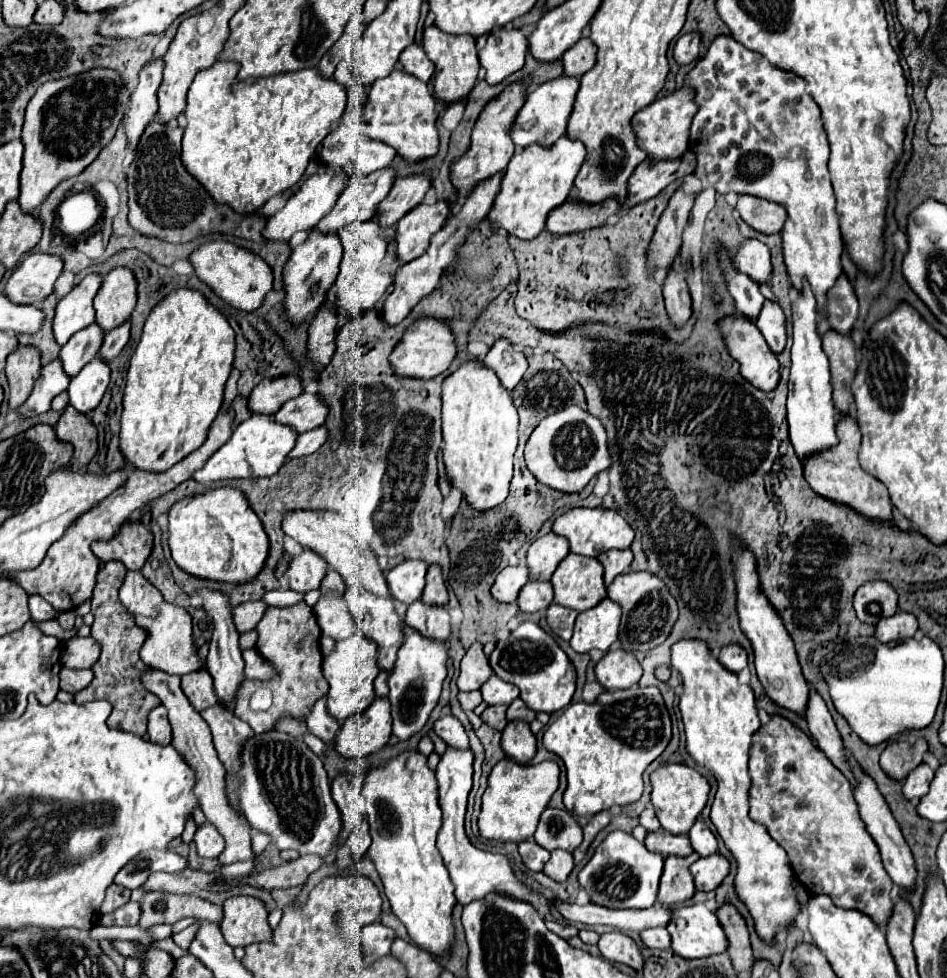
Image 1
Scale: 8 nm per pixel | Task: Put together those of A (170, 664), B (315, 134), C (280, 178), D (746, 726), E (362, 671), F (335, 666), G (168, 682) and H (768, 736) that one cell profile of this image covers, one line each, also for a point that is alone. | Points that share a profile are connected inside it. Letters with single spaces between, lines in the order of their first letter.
A
B C
D
E F
G
H

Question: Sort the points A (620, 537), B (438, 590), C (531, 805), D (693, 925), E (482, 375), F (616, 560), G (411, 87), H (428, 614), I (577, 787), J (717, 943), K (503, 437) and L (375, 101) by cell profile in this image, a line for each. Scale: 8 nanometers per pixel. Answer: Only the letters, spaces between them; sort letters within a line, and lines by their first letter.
A
B
C
D J
E K
F
G L
H
I

